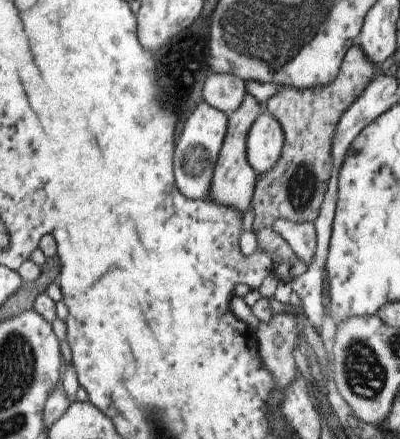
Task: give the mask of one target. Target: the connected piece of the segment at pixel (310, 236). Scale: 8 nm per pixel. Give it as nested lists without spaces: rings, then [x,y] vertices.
[[[276,219],[272,229],[288,243],[290,250],[304,263],[308,264],[315,249],[315,230],[310,221],[287,221]]]

